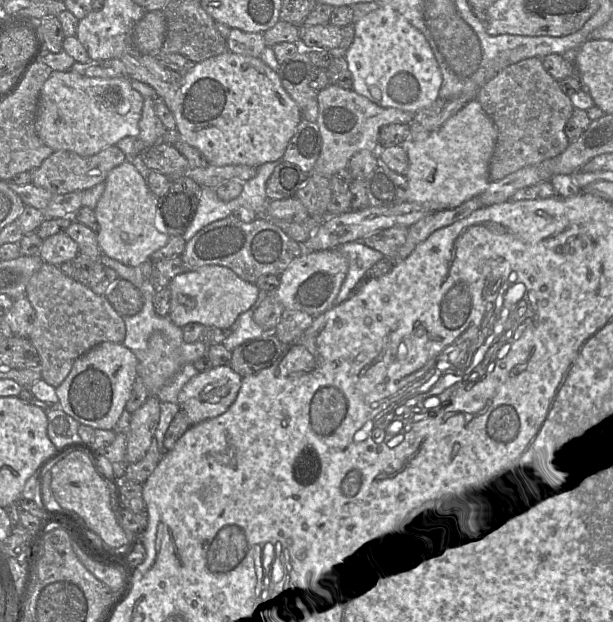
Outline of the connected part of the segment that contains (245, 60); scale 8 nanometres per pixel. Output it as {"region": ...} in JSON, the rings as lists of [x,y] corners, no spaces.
{"region":[[[230,51],[208,58],[202,62],[195,63],[186,70],[182,80],[182,86],[173,100],[173,115],[177,131],[181,135],[181,138],[192,147],[198,149],[205,156],[209,165],[213,166],[245,165],[259,167],[268,162],[281,160],[291,138],[296,132],[298,124],[301,121],[298,105],[283,88],[278,73],[273,71],[260,58],[236,54]]]}

